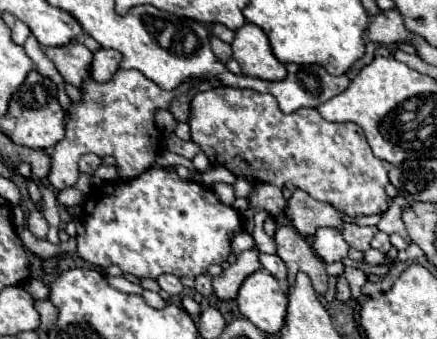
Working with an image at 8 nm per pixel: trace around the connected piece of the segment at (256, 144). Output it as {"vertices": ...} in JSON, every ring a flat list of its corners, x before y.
{"vertices":[[213,87,213,89,207,89,207,91,201,91,197,93,193,99,191,99,191,115,189,115,189,127,191,127,191,139,201,147,201,151,207,155,207,159,211,161,211,167,227,167,231,173,235,175,243,175,243,177,251,177,255,181,263,181,263,183,269,183,269,185,275,185,279,189,287,187,291,191,295,189,301,189,305,193,309,193,313,199,317,201,325,201,329,205,333,205,335,209,343,211,345,215,371,215,371,213,383,213,389,209,389,197,385,193,385,187,389,183,389,169,391,165,379,157,375,157,363,137,363,129,355,123,329,123,325,121,317,109,311,109,311,107,303,107,291,115,285,115,277,105,275,105,275,97,271,97,269,93,257,93,253,89,233,89,233,87]]}

